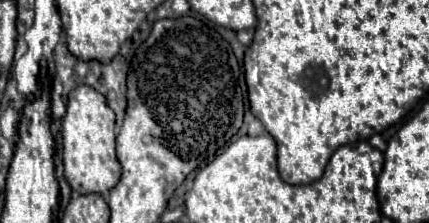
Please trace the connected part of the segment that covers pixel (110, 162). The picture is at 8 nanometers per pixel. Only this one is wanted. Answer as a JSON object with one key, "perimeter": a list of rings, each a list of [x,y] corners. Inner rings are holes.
{"perimeter":[[[77,85],[67,99],[63,117],[63,169],[67,183],[77,193],[105,195],[121,177],[121,165],[115,157],[115,113],[105,97],[89,85]]]}

